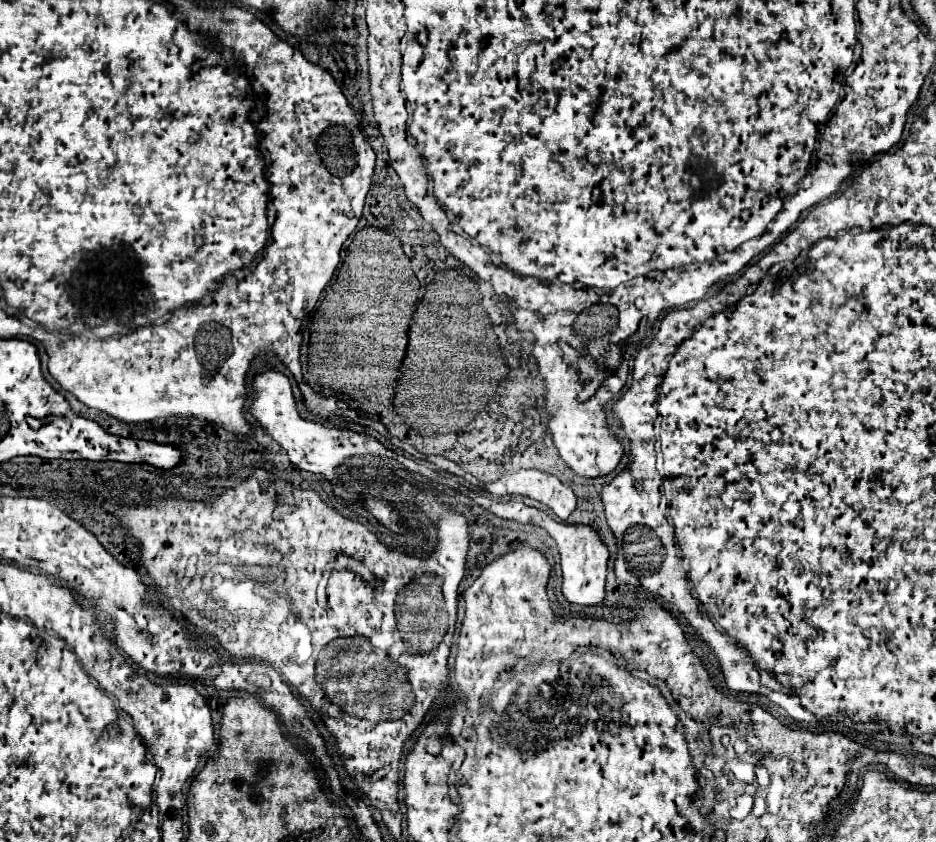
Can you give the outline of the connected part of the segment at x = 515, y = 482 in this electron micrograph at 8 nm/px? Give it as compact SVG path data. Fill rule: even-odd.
M518 470L514 474L504 474L498 482L486 484L484 490L492 496L528 496L546 504L560 520L568 520L576 508L576 494L556 476L540 470Z

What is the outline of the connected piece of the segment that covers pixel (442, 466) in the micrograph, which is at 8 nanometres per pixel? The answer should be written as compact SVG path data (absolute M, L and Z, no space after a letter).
M432 456L430 458L430 462L440 470L440 472L450 472L450 474L456 474L456 476L462 476L462 470L454 464L454 462L450 462L450 460L446 460L446 458L442 458L442 456Z

